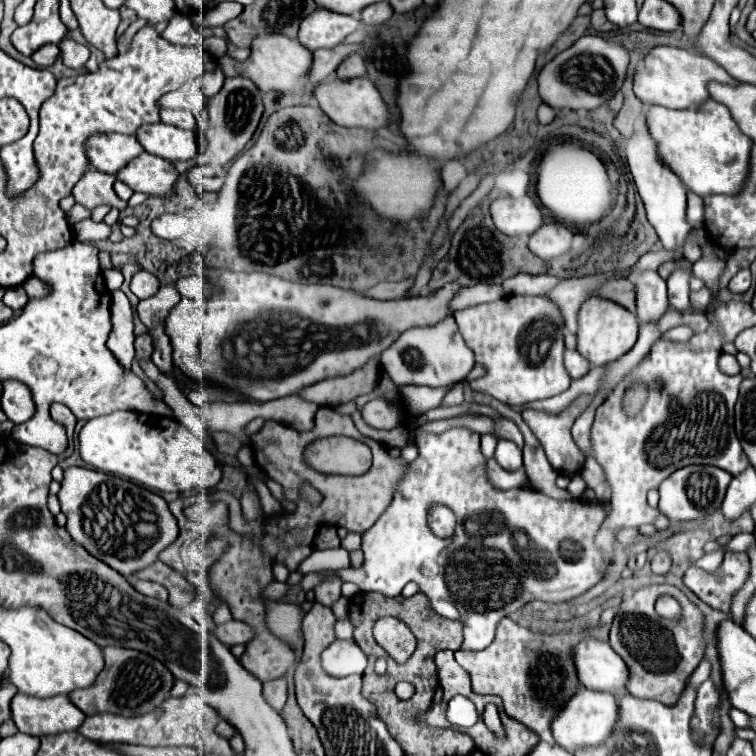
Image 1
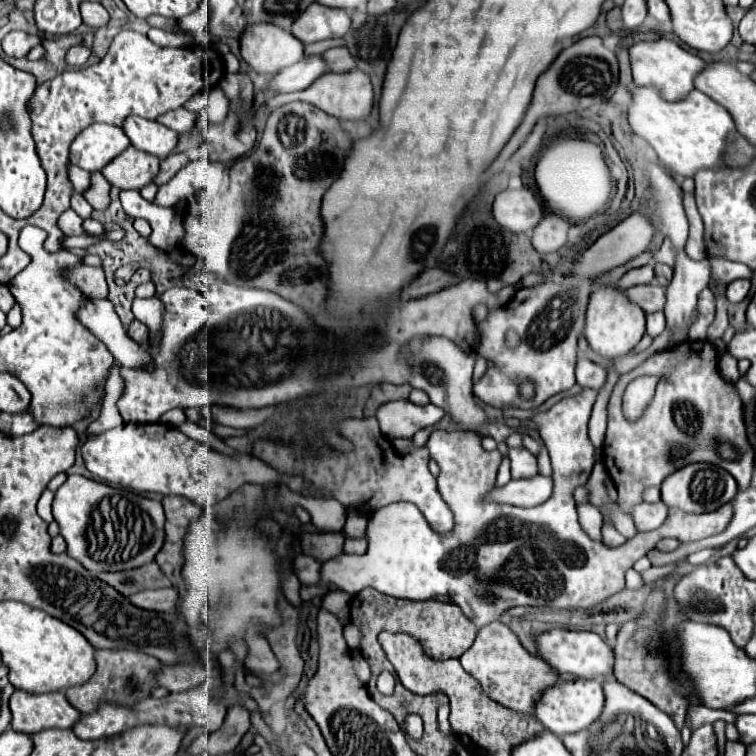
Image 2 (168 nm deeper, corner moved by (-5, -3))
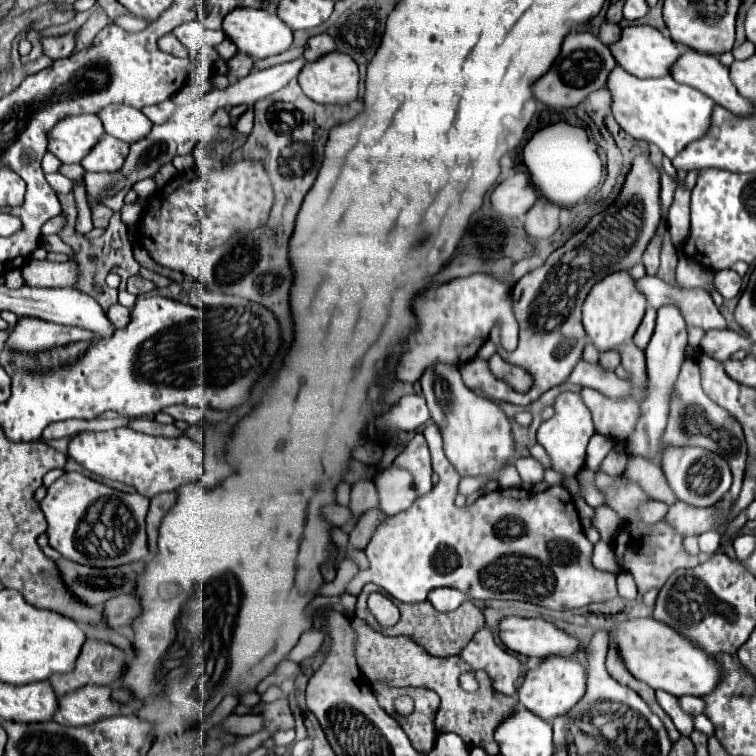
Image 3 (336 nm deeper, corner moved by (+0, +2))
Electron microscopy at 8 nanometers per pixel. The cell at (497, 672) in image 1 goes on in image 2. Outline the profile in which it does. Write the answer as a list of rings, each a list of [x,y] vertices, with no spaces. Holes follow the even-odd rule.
[[[500,621],[490,623],[478,631],[474,645],[460,657],[460,663],[482,685],[484,693],[492,701],[512,711],[520,711],[528,715],[534,715],[534,707],[540,695],[548,687],[558,683],[558,673],[546,663],[546,659],[542,659],[540,655],[532,655],[520,643],[518,635]]]

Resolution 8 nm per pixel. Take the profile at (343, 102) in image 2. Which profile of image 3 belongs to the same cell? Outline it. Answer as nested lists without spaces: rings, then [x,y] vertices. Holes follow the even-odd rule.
[[[329,52],[325,58],[303,66],[299,84],[319,104],[349,104],[357,98],[359,70],[349,54]]]

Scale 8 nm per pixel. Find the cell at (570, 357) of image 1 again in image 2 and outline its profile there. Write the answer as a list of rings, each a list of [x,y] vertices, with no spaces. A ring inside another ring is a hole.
[[[580,357],[576,363],[576,381],[580,387],[590,387],[598,391],[606,381],[606,369],[586,357]]]

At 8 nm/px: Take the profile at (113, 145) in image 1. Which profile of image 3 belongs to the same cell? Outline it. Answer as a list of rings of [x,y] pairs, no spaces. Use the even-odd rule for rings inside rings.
[[[95,114],[67,116],[51,128],[47,150],[53,152],[63,164],[75,164],[81,162],[103,132],[101,120]]]

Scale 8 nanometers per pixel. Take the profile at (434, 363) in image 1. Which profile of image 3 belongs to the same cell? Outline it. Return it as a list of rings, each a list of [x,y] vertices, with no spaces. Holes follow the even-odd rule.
[[[435,364],[421,376],[423,396],[427,400],[433,422],[443,434],[443,452],[461,476],[497,478],[499,470],[515,452],[511,422],[499,405],[489,398],[471,392],[459,374],[459,368]]]

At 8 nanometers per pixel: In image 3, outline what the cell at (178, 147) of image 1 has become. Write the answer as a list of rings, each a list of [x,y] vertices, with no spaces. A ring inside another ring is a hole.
[[[109,104],[97,116],[101,118],[107,134],[129,144],[141,140],[143,134],[149,132],[153,126],[149,118],[141,114],[141,110],[125,106],[125,104]]]

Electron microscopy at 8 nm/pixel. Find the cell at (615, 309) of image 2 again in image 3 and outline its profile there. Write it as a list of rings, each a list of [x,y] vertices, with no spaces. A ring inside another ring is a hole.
[[[613,272],[591,288],[583,304],[583,326],[587,332],[587,340],[595,344],[599,352],[611,350],[621,342],[633,338],[635,330],[643,320],[643,314],[645,314],[645,296],[637,290],[635,280],[629,276],[629,272]]]

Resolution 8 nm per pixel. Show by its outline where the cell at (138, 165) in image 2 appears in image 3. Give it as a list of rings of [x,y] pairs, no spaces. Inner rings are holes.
[[[103,134],[93,150],[89,150],[89,154],[81,160],[81,166],[87,172],[113,172],[121,168],[125,154],[129,154],[129,144]]]

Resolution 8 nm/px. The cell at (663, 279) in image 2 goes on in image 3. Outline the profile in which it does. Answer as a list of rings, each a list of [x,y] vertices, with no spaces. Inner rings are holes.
[[[655,236],[649,242],[649,246],[647,246],[645,254],[643,254],[643,264],[645,264],[649,276],[655,276],[657,274],[657,268],[659,268],[659,250],[661,250],[661,238]]]

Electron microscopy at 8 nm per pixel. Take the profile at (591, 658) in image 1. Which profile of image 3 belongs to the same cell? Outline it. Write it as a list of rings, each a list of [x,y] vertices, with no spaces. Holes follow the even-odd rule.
[[[507,616],[499,622],[501,642],[517,654],[545,658],[551,654],[573,656],[579,642],[543,618]]]

